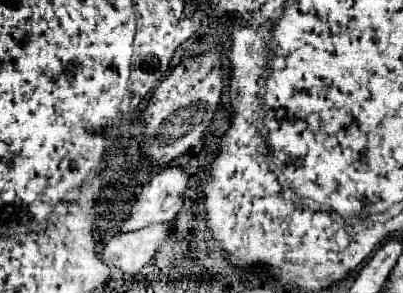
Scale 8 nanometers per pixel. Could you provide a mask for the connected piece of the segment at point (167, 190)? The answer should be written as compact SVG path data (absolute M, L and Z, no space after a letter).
M179 166L163 168L137 196L135 206L127 220L119 226L119 234L141 230L149 224L171 222L183 206L183 192L187 188L189 174Z

